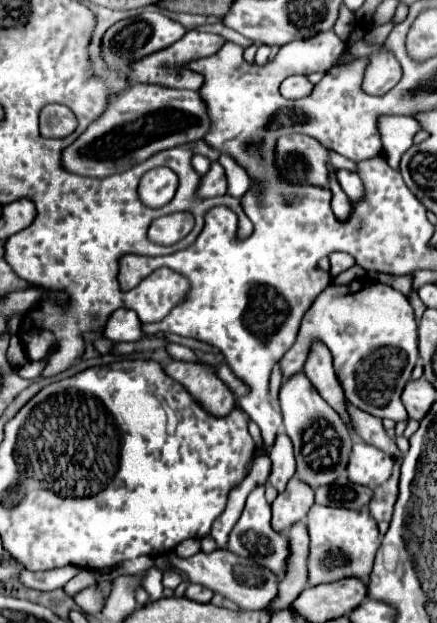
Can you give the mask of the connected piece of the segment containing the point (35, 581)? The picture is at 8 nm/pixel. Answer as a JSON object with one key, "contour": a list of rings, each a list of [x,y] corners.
{"contour":[[[67,565],[45,572],[23,570],[19,573],[19,581],[21,581],[25,587],[31,587],[31,589],[52,591],[57,588],[62,588],[81,569],[82,568]]]}

